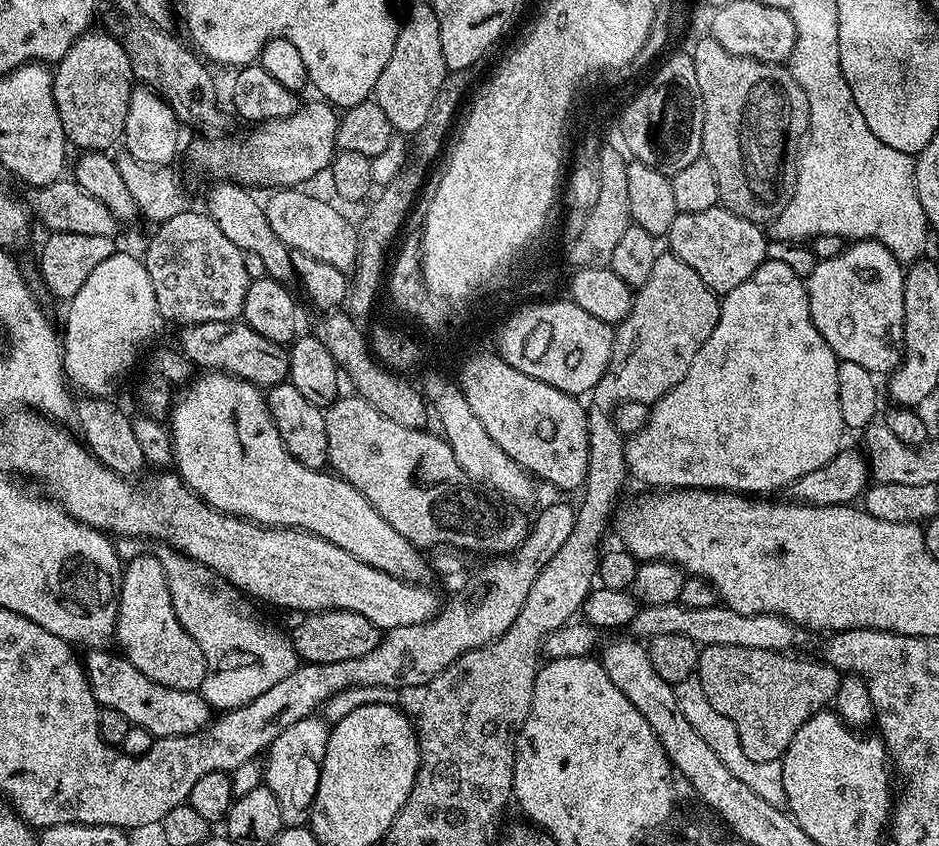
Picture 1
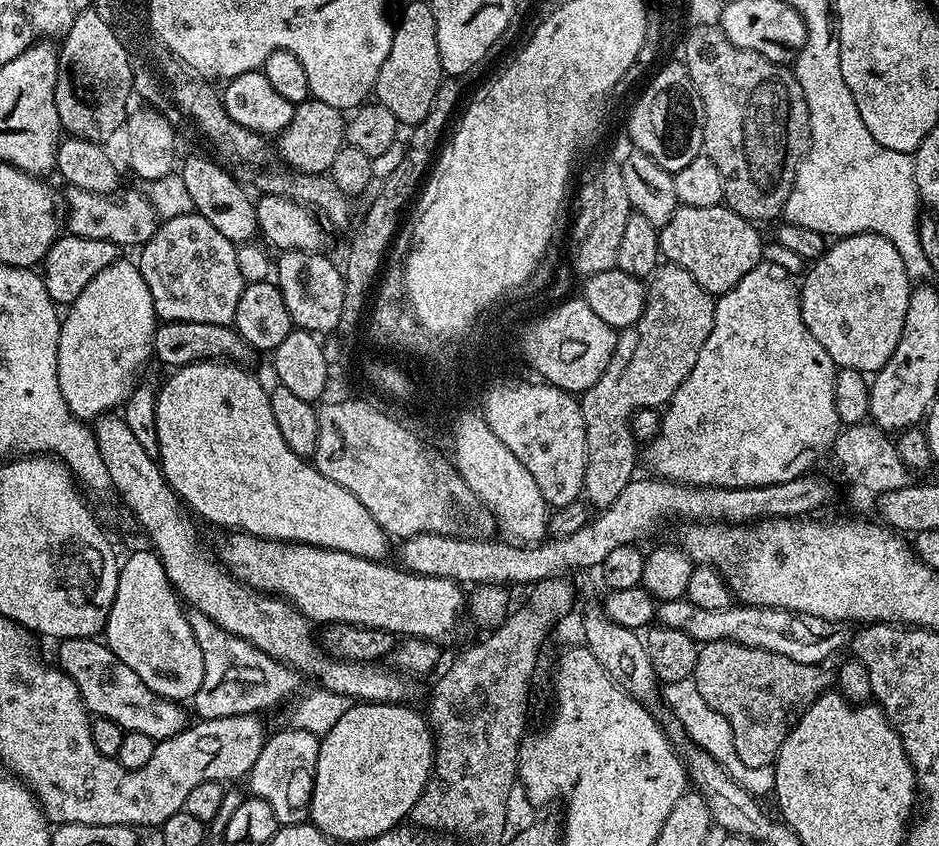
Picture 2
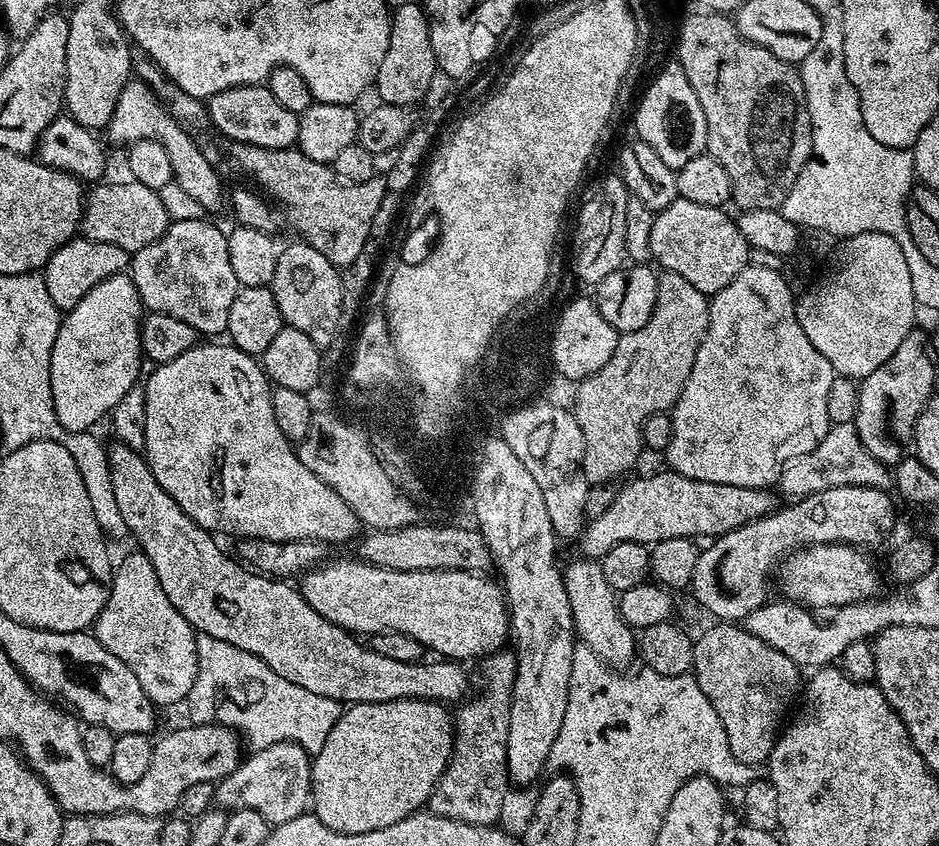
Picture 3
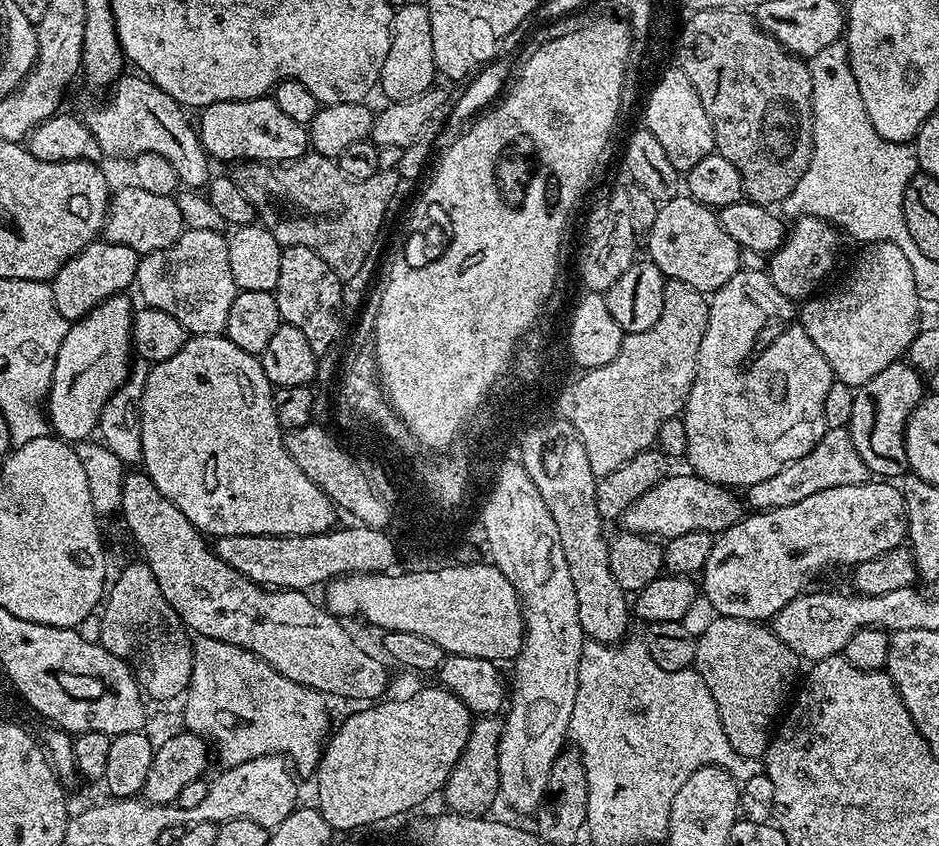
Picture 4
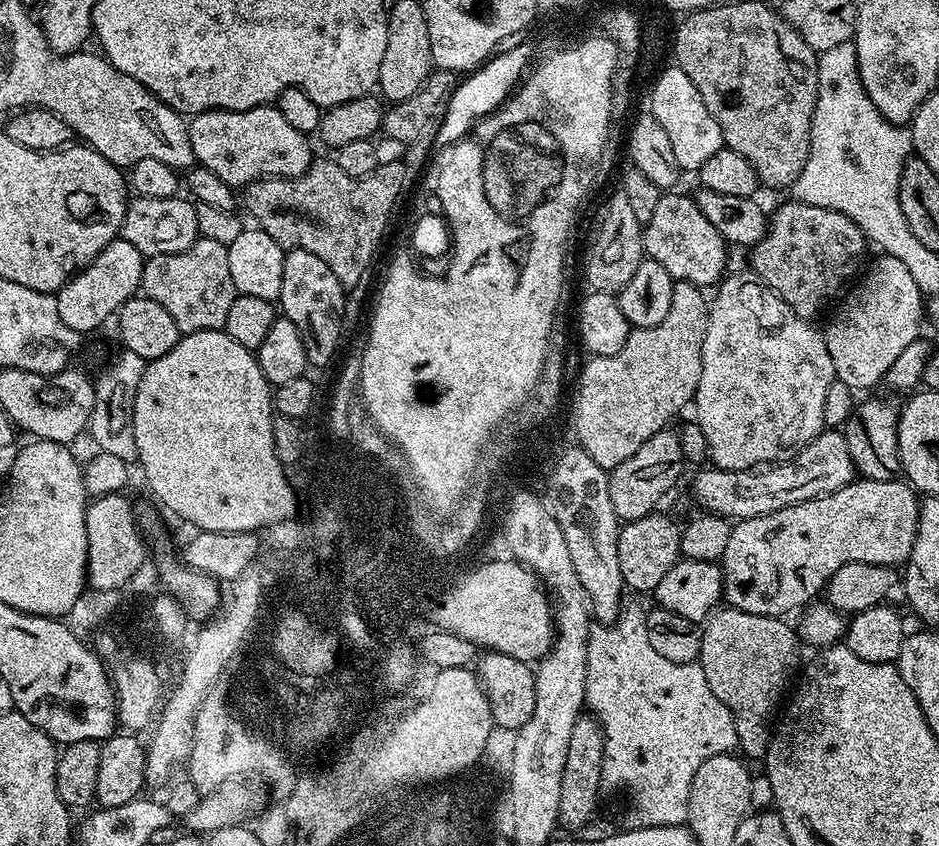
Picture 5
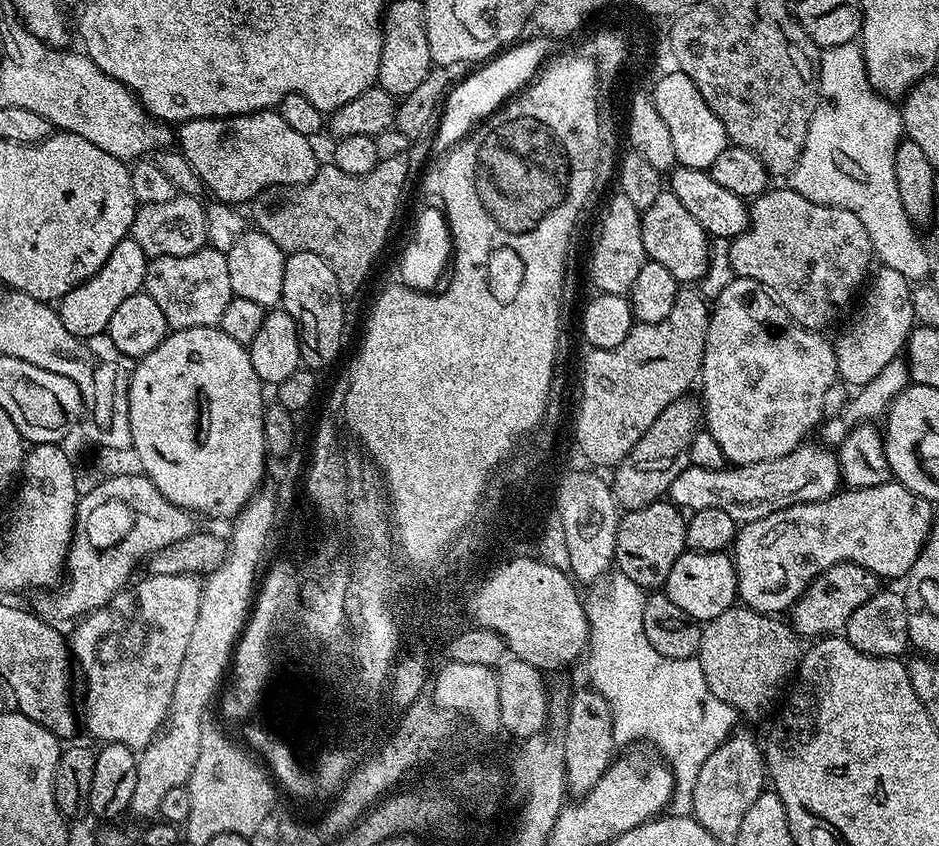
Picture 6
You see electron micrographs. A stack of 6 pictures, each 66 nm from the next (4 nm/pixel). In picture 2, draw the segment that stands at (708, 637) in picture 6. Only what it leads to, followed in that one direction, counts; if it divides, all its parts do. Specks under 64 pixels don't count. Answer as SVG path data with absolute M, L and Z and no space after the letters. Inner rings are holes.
M733 640L706 643L699 649L698 662L695 663L692 679L698 686L702 698L706 699L707 705L717 710L730 722L734 734L734 748L738 758L748 769L771 767L775 763L786 734L800 720L801 714L834 684L833 673L827 672L827 667L794 662L793 659L783 657L782 654L758 650L757 647L744 646Z

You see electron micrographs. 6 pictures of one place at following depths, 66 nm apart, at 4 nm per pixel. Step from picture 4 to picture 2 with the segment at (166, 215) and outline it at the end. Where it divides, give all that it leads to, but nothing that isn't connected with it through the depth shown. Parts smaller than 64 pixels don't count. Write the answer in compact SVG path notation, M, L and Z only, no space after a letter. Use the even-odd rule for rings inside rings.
M71 186L65 187L62 192L62 200L68 203L68 220L66 216L66 228L69 233L78 238L98 238L98 242L110 242L117 246L123 244L136 244L142 246L150 238L154 238L158 227L158 217L154 206L150 206L150 202L144 197L143 191L124 192L117 191L115 194L107 192L91 192L90 190L82 190Z

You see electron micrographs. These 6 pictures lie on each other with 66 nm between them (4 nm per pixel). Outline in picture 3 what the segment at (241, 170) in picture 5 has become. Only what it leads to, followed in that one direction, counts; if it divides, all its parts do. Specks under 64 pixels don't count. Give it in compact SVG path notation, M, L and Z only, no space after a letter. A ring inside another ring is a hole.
M246 84L242 88L222 90L208 97L206 107L213 129L223 139L237 140L270 150L293 147L300 139L299 115L280 105L264 84Z

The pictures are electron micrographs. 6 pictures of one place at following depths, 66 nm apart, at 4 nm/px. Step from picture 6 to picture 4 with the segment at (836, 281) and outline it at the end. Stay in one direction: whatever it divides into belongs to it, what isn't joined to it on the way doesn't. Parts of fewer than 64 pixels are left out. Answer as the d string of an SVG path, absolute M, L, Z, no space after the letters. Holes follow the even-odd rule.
M802 216L795 221L796 224L787 229L784 245L767 257L766 271L768 277L782 290L787 300L803 302L817 291L816 288L832 272L836 264L836 251L840 248L842 236L837 229L822 218Z

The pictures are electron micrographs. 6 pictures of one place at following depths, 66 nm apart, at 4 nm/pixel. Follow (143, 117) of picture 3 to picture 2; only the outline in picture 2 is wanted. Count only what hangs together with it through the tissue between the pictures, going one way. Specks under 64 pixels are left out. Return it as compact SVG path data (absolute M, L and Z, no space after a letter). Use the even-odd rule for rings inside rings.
M199 155L188 156L185 160L183 157L178 168L182 182L186 182L186 191L190 193L193 209L202 218L206 218L206 222L210 222L214 230L226 234L226 238L230 238L233 244L239 246L251 241L258 232L253 197L250 198L244 193L247 192L245 185L227 172L221 164L207 155Z

